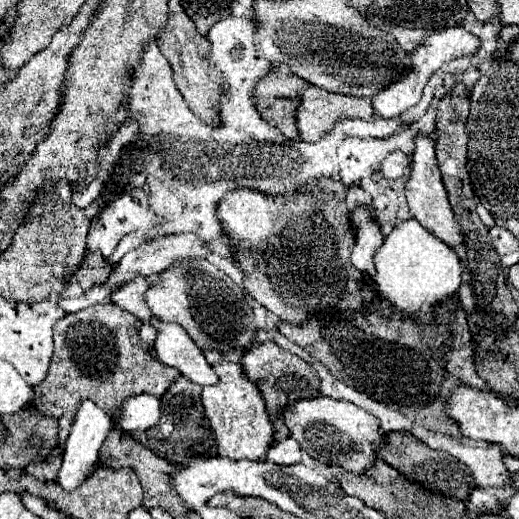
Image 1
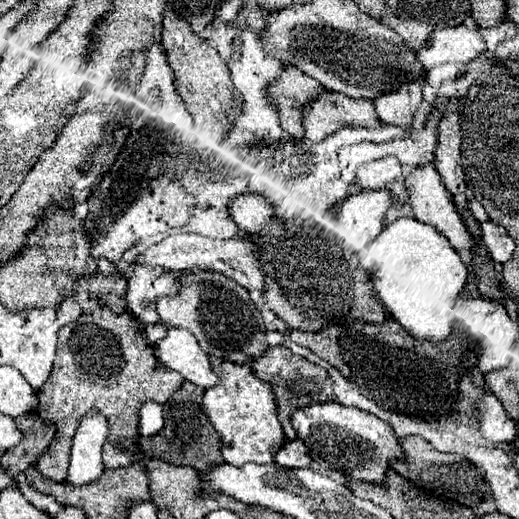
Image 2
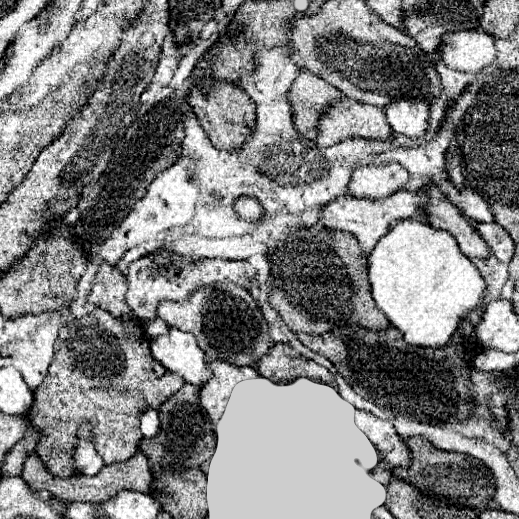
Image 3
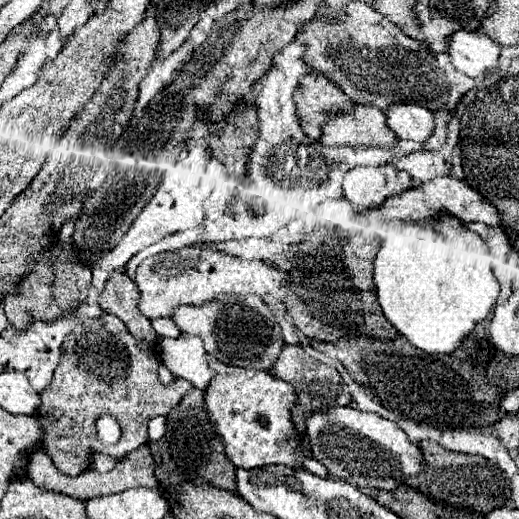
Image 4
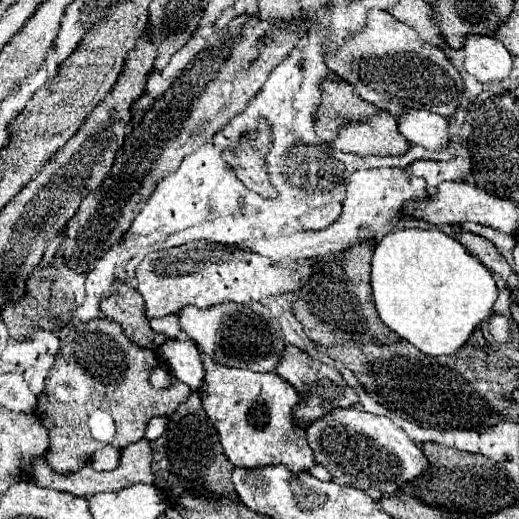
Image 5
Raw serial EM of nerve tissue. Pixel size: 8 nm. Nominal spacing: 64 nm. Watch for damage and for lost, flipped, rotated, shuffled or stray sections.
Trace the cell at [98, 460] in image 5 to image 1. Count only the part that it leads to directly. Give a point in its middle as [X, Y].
[90, 430]

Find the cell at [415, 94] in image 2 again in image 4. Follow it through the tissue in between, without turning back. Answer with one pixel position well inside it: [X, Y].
[407, 122]

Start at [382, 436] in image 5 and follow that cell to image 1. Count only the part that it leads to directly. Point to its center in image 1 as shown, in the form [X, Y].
[332, 432]

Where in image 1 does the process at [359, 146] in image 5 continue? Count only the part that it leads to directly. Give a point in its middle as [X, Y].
[319, 110]

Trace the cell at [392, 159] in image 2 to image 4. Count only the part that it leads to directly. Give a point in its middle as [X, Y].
[364, 186]

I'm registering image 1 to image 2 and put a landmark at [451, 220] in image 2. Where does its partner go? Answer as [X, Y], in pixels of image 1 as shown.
[455, 222]

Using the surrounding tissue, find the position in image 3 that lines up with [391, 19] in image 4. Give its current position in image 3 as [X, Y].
[396, 20]

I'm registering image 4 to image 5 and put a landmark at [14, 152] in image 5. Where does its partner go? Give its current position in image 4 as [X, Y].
[19, 150]

